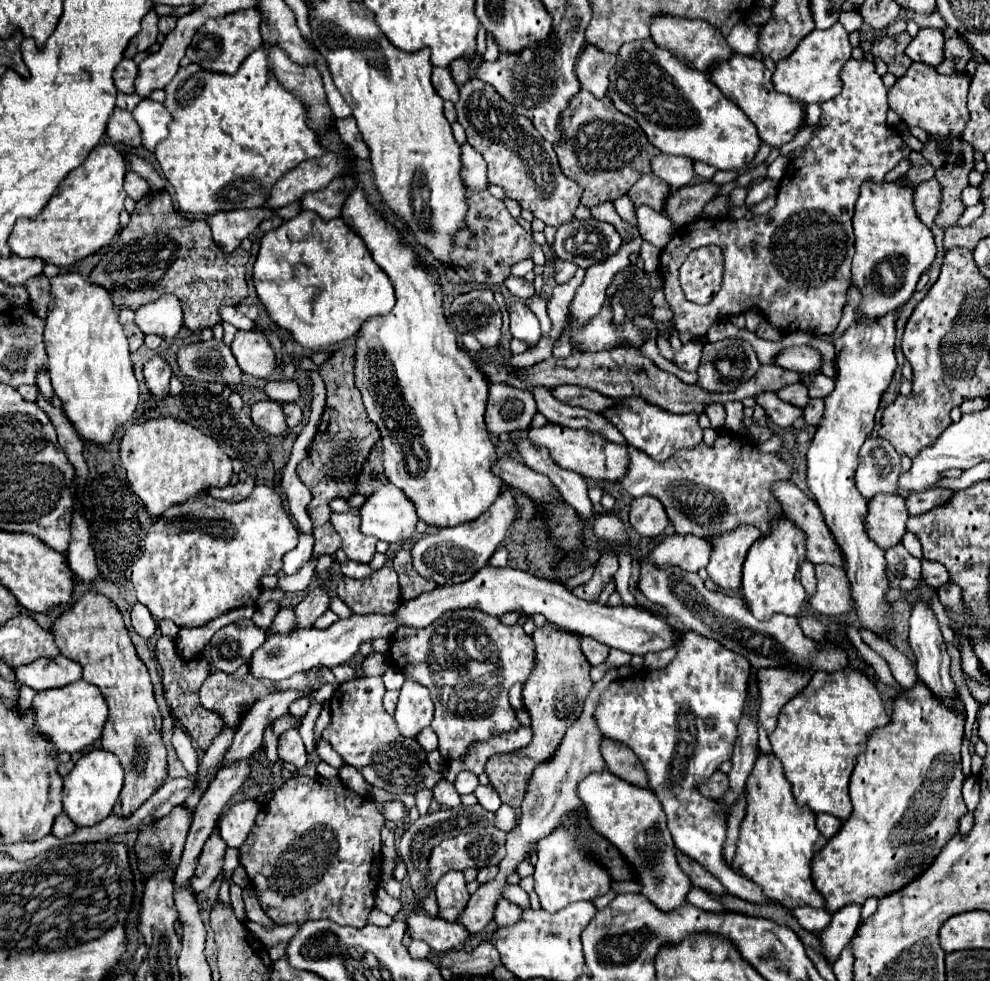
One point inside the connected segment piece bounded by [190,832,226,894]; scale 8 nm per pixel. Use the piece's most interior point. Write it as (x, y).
(209, 865)

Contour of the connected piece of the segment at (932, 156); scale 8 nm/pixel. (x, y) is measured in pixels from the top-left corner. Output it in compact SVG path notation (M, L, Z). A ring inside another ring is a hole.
M948 136L942 142L938 142L936 138L928 138L928 142L924 144L924 148L920 152L936 168L934 178L942 186L942 200L940 200L940 212L936 216L936 224L940 228L954 226L958 222L958 218L962 216L962 212L964 212L960 192L968 186L968 172L974 168L974 148L968 142L964 142L962 138L958 138L958 136Z

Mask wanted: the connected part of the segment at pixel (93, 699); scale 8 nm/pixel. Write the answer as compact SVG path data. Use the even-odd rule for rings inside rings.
M78 680L76 684L68 684L64 688L50 688L44 692L36 692L32 702L34 712L34 728L32 734L40 734L48 738L58 752L84 752L92 746L104 730L104 722L108 718L108 706L100 694L100 690L86 680Z

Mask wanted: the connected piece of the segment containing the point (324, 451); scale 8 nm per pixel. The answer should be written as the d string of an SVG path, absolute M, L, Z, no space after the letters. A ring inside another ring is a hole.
M352 336L334 350L330 360L322 366L320 376L326 382L328 400L326 410L320 418L316 438L312 446L308 448L308 456L298 464L296 472L300 480L306 484L306 488L312 492L312 502L308 506L308 514L312 518L312 534L316 538L314 544L314 558L322 554L334 554L340 548L340 536L336 536L336 530L330 524L330 500L340 496L348 498L354 494L356 476L366 462L372 446L380 438L380 430L376 424L372 424L364 412L364 404L360 400L360 392L354 384L354 346L357 336Z

